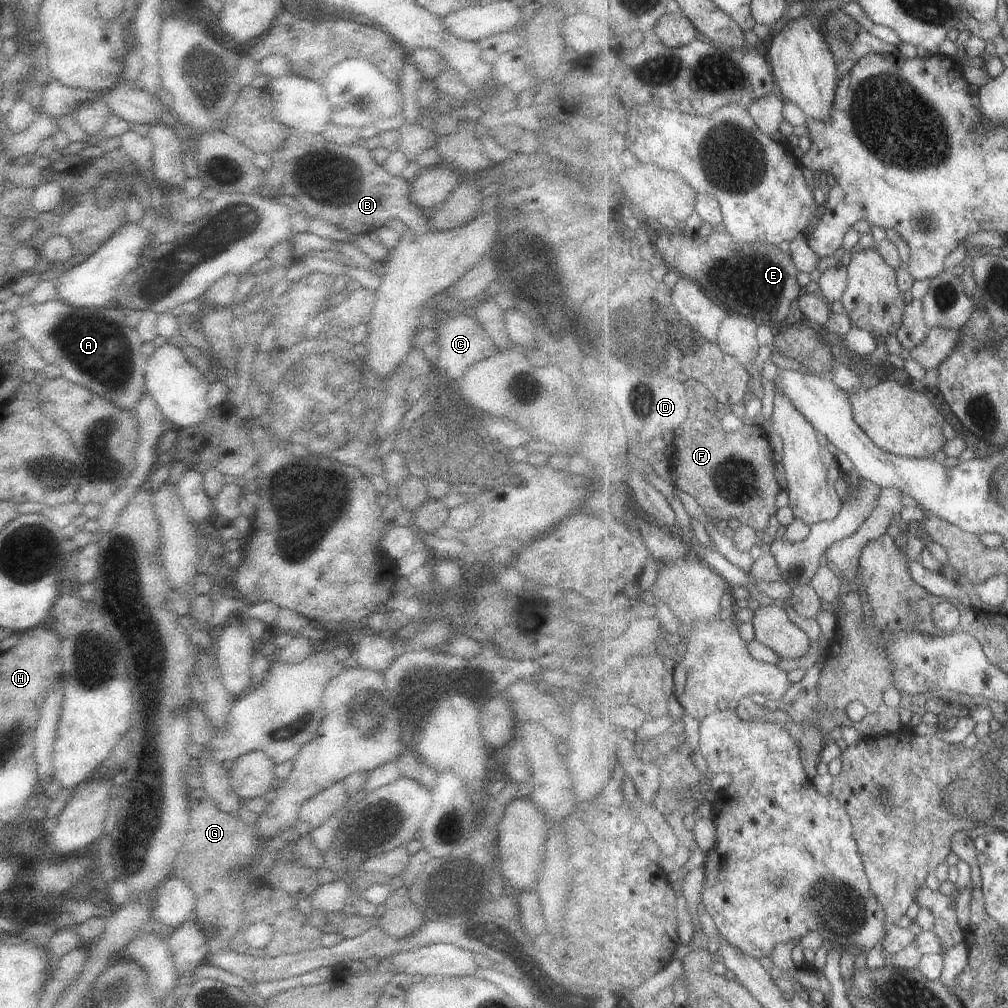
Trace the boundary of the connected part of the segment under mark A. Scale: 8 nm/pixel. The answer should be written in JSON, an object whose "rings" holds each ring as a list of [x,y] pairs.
{"rings":[[[21,296],[12,311],[17,318],[20,341],[30,344],[48,364],[60,369],[61,376],[87,388],[89,392],[113,402],[123,410],[134,410],[145,394],[144,366],[146,357],[141,353],[141,339],[133,327],[132,316],[116,302],[103,308],[73,308],[59,298],[44,301]]]}

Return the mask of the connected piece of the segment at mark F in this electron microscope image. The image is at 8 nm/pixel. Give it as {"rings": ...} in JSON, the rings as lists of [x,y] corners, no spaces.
{"rings":[[[702,383],[691,384],[695,397],[690,403],[689,418],[677,430],[674,430],[674,443],[677,447],[677,461],[671,467],[671,477],[676,488],[691,495],[710,518],[719,520],[738,520],[741,525],[752,526],[755,530],[765,530],[773,514],[777,512],[776,500],[783,488],[775,478],[773,448],[761,425],[744,425],[734,432],[725,432],[717,424],[725,409],[720,406]]]}

